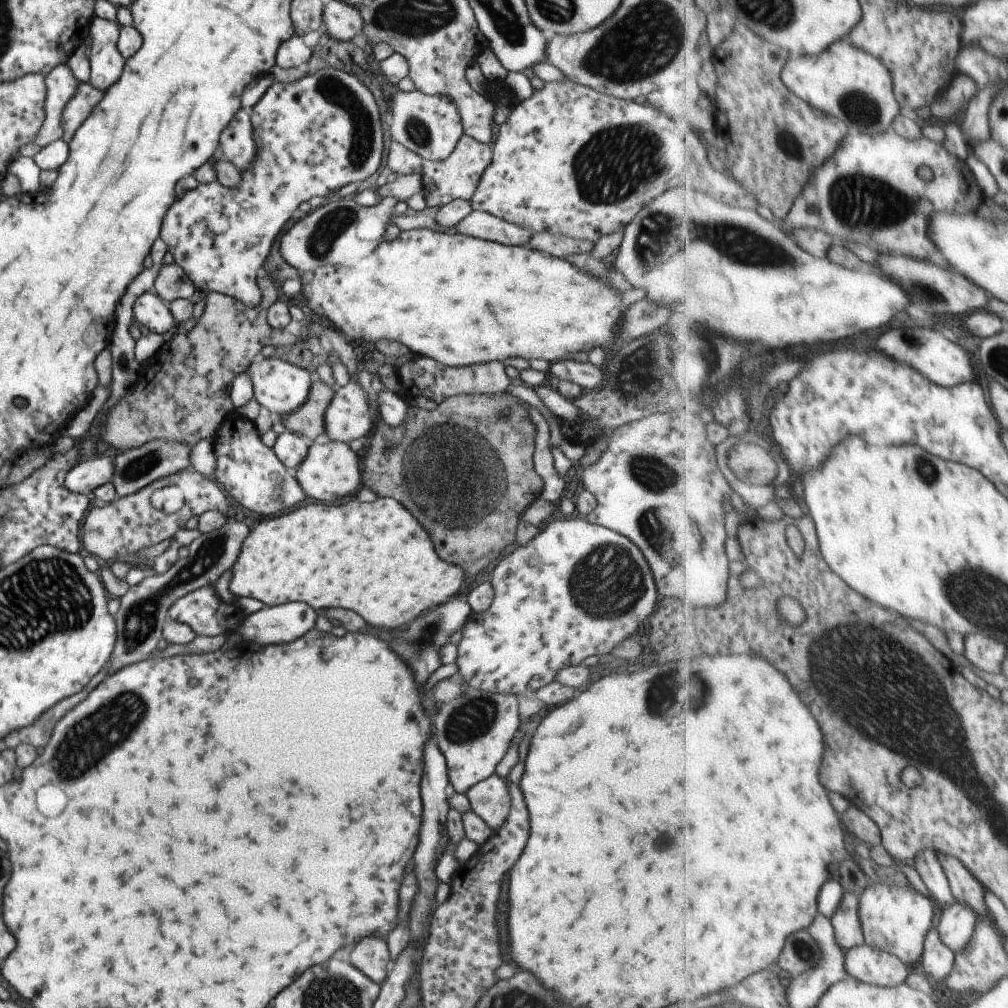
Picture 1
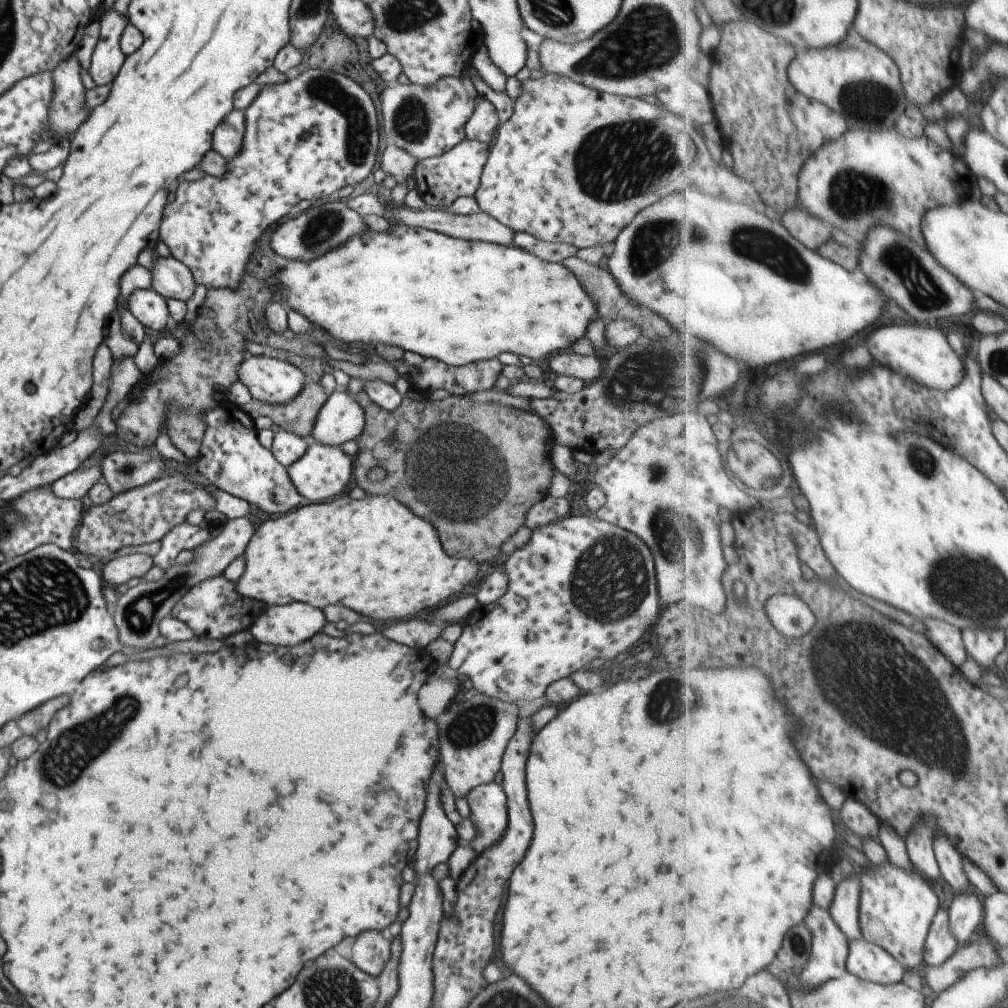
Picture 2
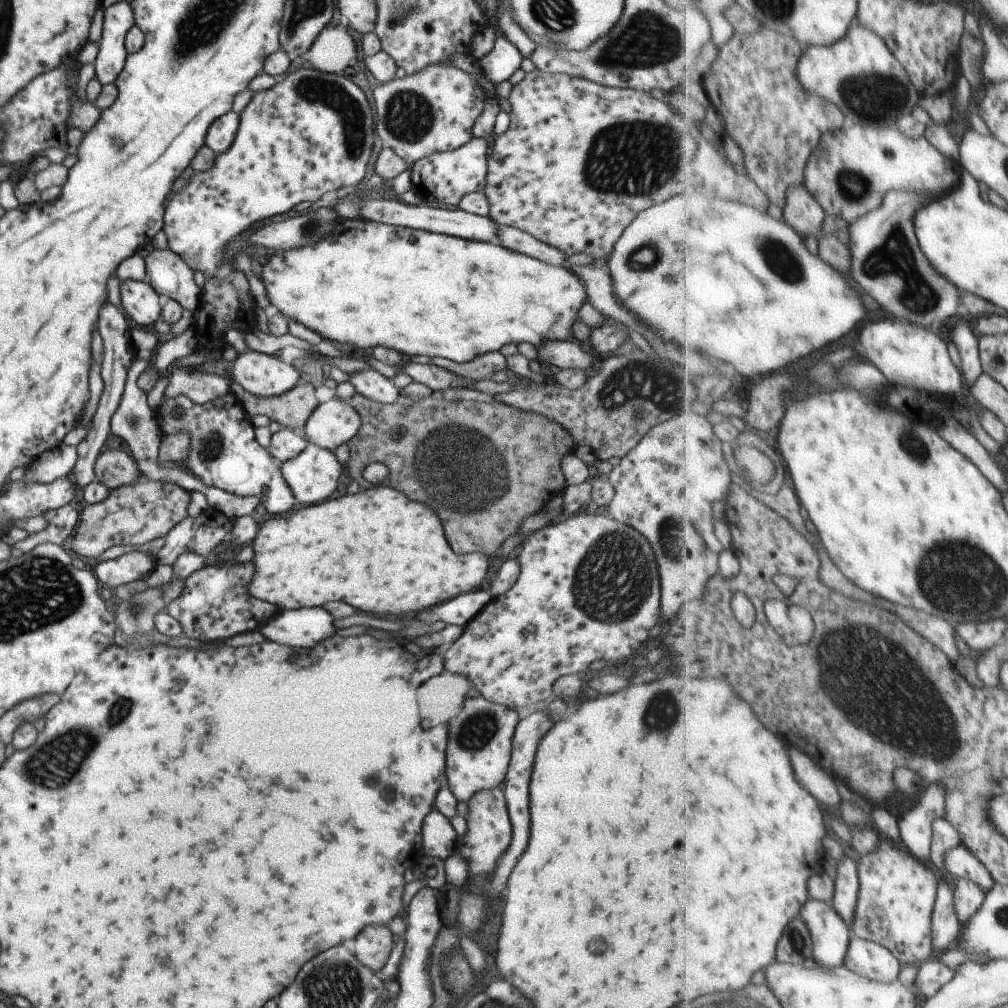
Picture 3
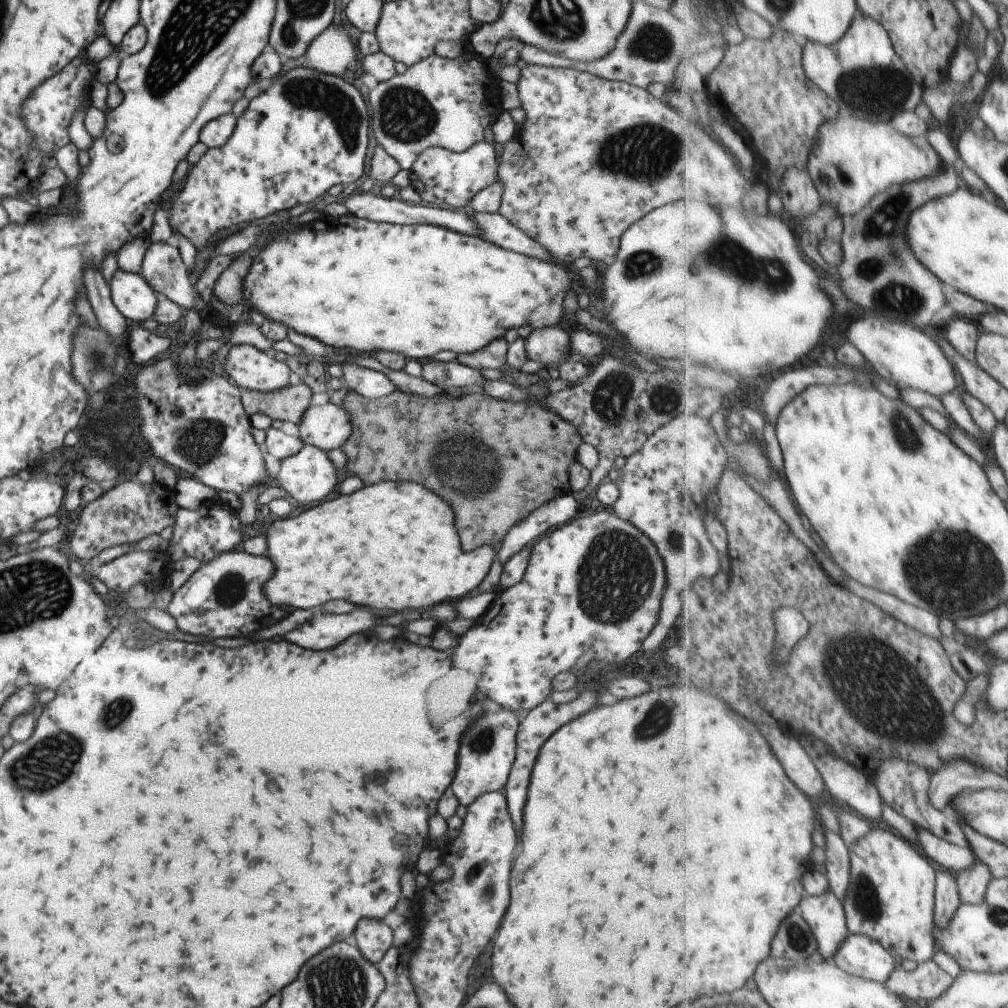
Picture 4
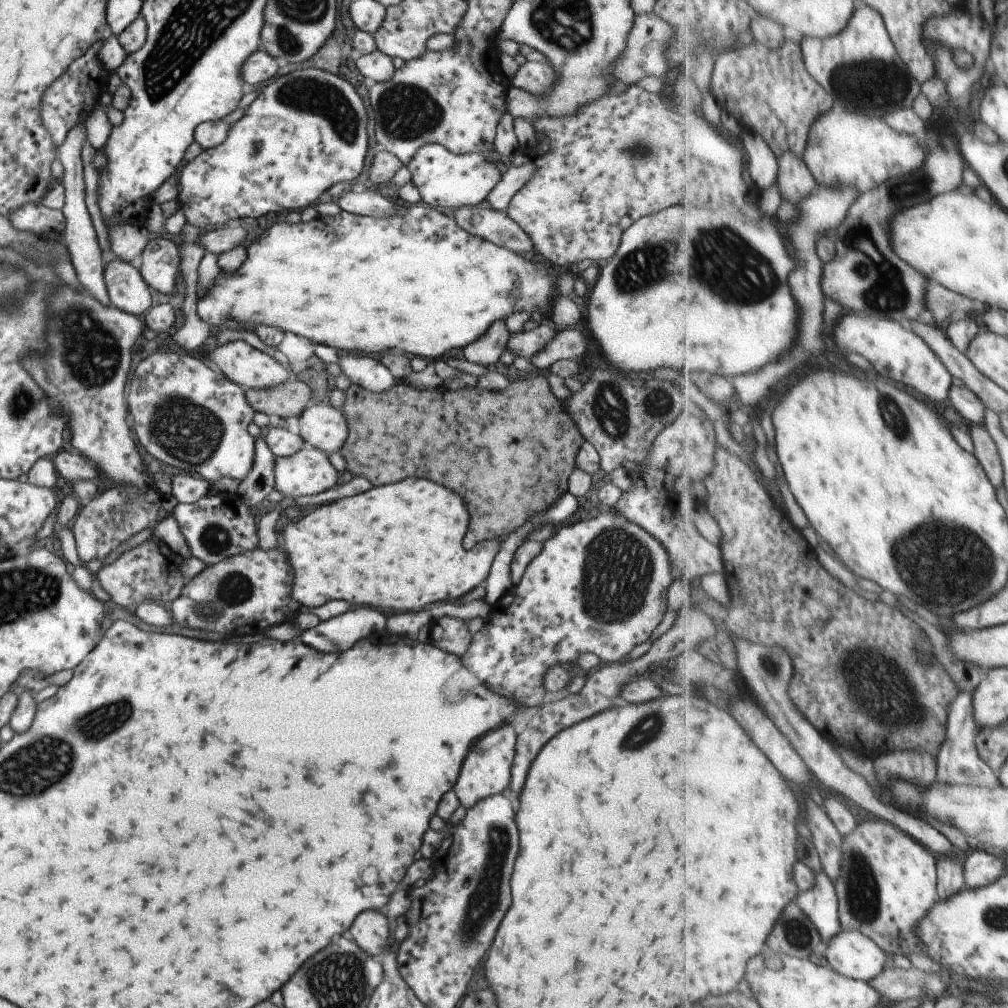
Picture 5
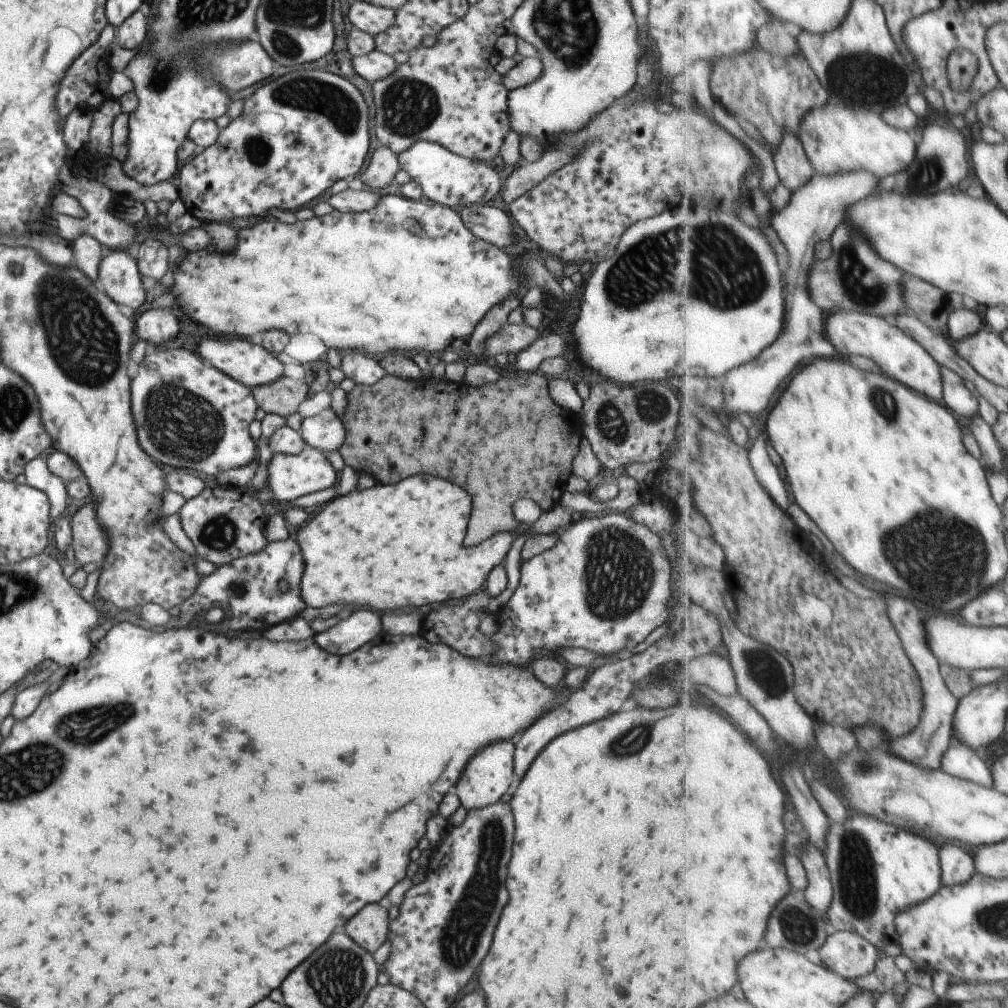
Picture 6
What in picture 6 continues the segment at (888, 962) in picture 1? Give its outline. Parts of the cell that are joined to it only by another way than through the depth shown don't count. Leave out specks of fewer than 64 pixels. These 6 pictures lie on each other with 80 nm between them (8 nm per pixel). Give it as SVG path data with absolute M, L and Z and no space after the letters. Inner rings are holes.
M831 931L818 954L829 970L851 981L870 973L881 957L874 944L853 931Z

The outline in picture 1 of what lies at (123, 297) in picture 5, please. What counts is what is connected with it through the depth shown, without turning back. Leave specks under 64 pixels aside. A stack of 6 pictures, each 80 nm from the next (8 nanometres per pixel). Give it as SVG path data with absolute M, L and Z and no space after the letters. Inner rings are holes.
M152 291L141 293L131 307L133 320L137 320L150 333L172 330L174 318L164 300Z

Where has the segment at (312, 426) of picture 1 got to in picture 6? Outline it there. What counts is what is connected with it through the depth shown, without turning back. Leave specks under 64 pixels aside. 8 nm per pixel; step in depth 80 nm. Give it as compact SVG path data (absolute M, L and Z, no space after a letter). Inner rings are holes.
M281 375L276 381L251 389L256 405L267 413L286 417L307 397L307 383Z

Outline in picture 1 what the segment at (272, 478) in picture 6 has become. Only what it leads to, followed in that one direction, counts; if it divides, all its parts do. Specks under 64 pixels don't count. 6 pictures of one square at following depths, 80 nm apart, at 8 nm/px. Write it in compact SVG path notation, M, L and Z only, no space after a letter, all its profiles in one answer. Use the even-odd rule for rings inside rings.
M326 439L309 442L309 448L302 461L293 472L304 495L317 502L342 502L343 498L353 496L361 486L360 472L357 469L357 456L346 443Z

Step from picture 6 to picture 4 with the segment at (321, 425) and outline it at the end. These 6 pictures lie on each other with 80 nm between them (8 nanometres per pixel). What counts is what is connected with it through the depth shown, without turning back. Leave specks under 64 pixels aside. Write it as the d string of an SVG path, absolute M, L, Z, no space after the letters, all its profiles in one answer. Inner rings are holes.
M329 402L309 405L297 424L304 444L329 452L341 448L352 432L350 416L341 406Z

